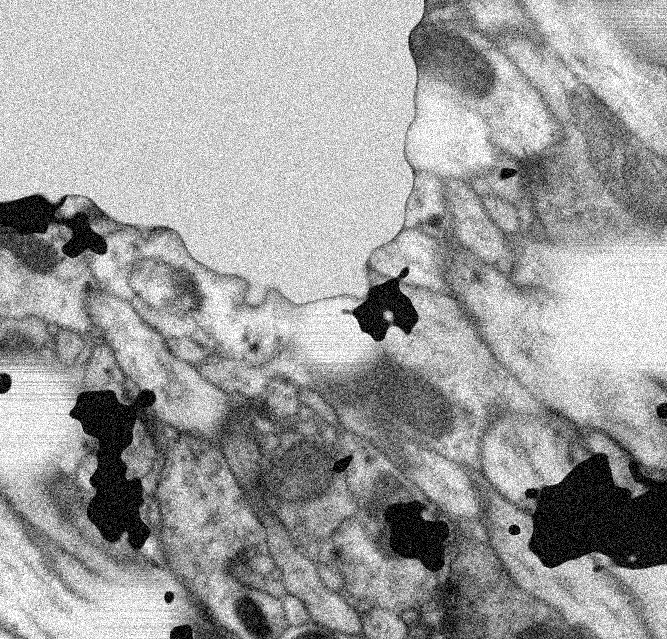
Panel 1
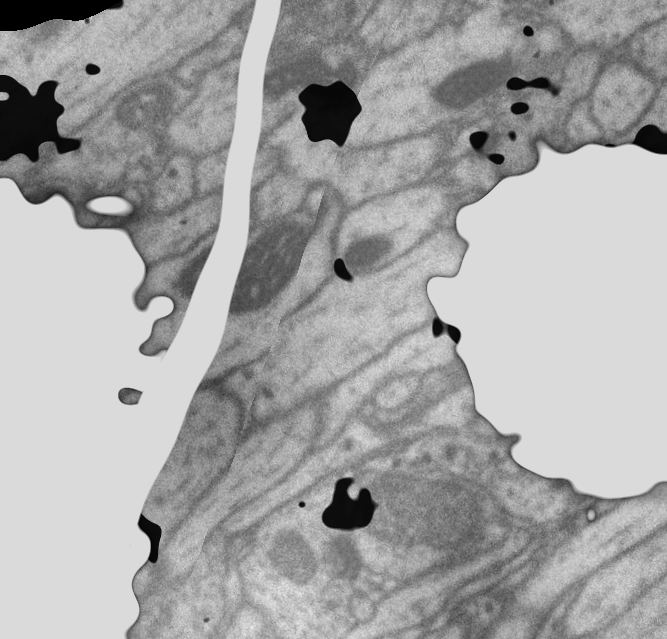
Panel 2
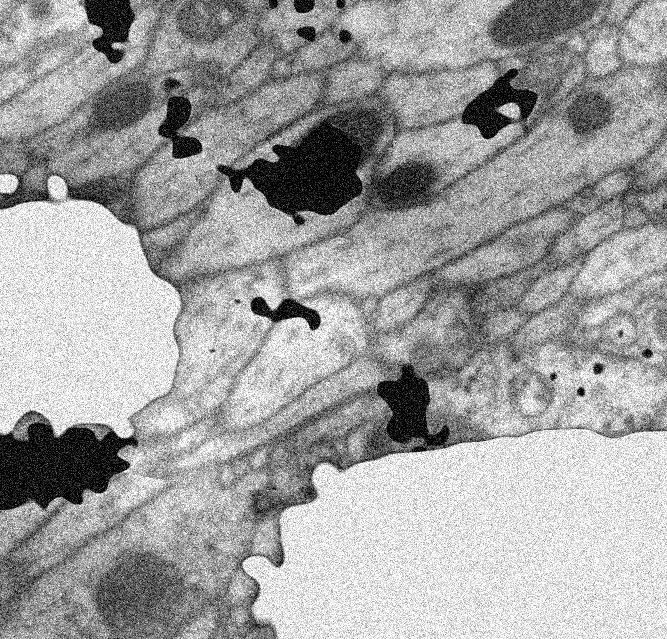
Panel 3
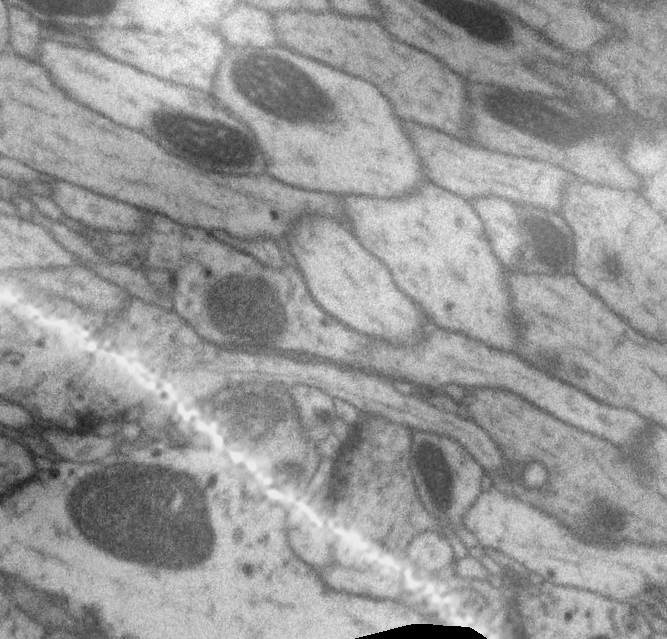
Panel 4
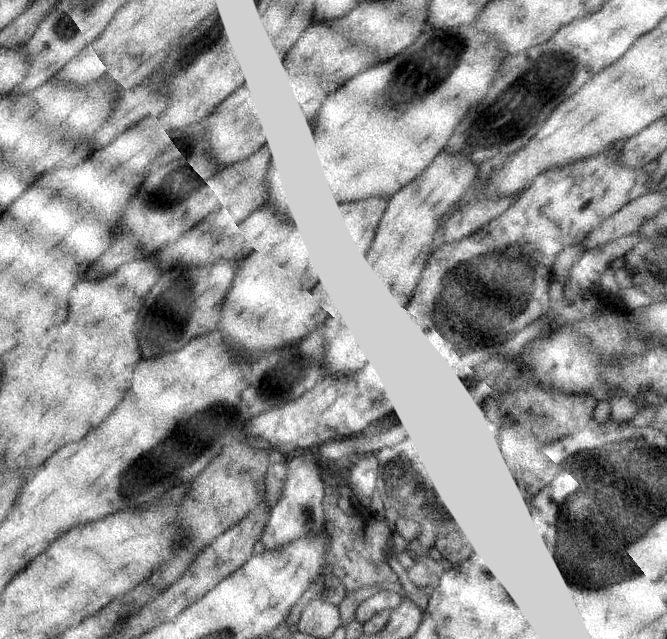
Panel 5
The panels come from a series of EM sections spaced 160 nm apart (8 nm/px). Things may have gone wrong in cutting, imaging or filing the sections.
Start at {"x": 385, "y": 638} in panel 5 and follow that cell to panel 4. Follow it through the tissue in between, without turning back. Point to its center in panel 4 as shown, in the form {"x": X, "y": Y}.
{"x": 311, "y": 544}

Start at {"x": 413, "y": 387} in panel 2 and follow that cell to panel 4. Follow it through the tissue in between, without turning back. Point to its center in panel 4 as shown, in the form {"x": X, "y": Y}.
{"x": 266, "y": 251}

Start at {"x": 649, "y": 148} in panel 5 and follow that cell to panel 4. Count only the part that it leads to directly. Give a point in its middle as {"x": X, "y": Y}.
{"x": 95, "y": 211}

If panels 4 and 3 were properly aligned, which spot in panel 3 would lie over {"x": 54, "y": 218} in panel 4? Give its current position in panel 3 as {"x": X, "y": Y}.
{"x": 608, "y": 228}

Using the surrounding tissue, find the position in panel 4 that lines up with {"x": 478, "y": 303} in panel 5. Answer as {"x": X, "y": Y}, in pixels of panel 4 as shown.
{"x": 242, "y": 315}

